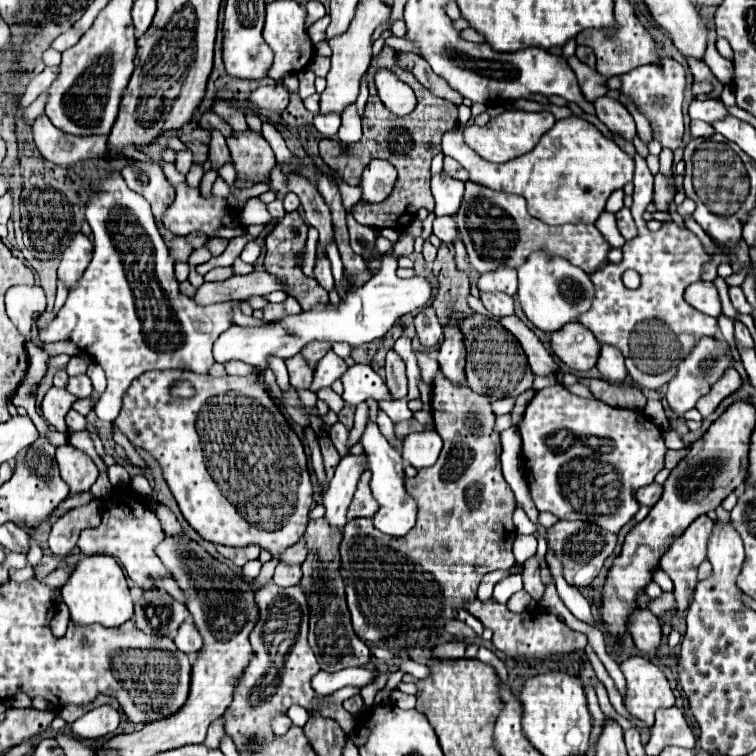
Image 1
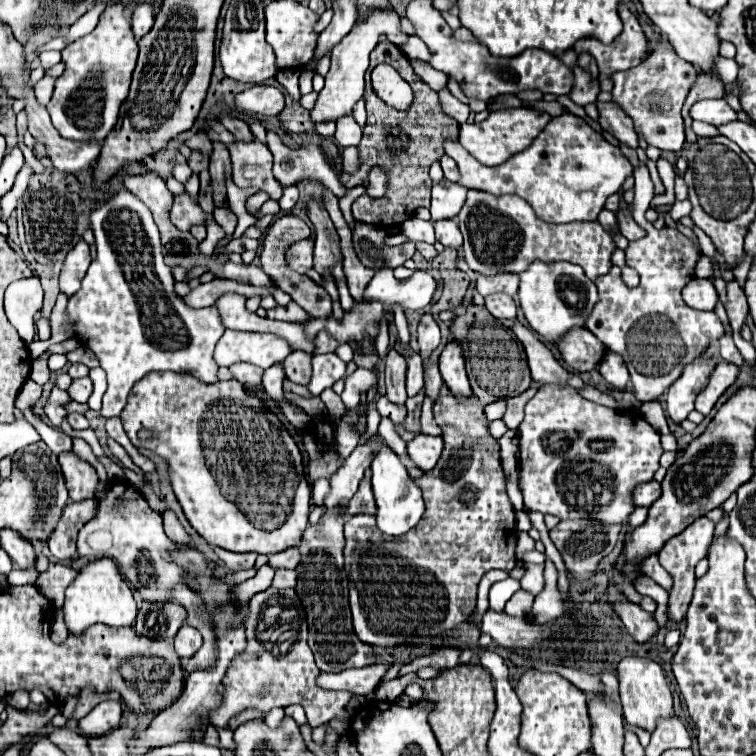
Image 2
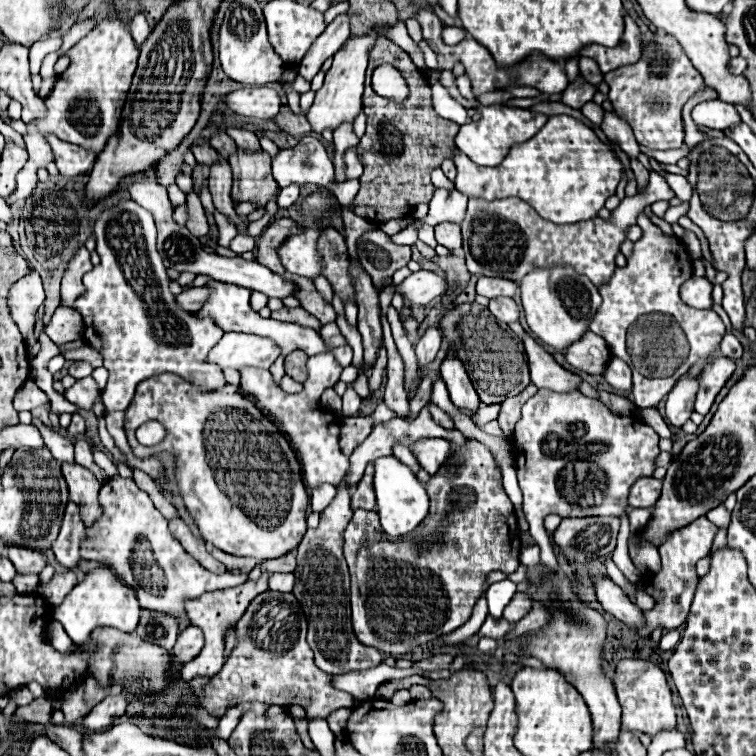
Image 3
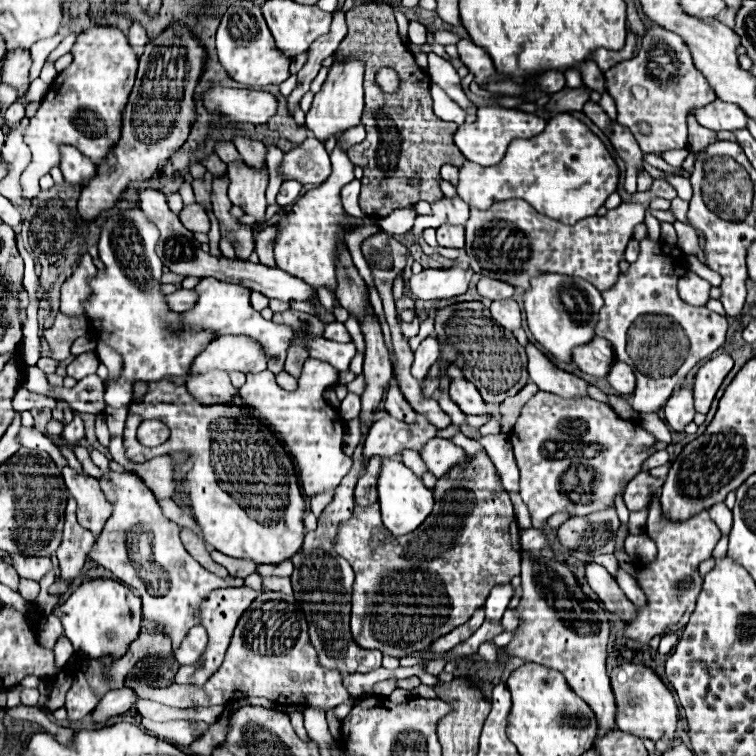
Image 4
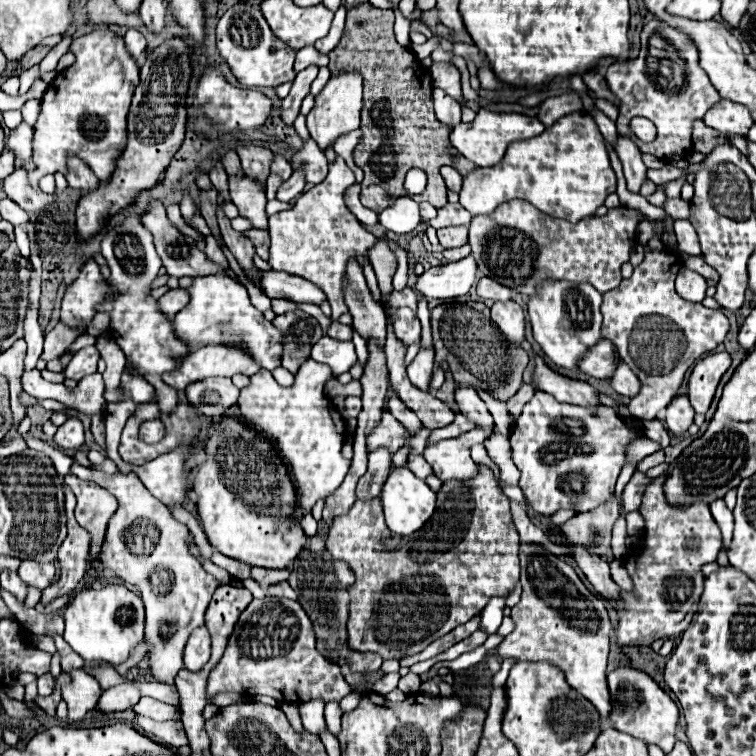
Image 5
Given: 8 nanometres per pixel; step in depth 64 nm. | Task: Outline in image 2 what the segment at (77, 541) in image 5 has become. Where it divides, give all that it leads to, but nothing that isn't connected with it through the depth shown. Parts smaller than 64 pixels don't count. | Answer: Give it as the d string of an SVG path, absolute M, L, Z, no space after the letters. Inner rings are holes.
M98 500L72 502L64 508L60 522L56 524L52 536L48 538L48 548L58 560L76 558L76 538L80 528L94 520L98 514Z

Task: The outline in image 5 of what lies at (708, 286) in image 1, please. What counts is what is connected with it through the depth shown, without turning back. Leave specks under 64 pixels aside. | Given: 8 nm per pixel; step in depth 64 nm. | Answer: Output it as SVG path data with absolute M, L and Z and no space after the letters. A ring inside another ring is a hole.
M682 266L680 274L676 278L676 290L684 300L700 304L706 298L706 288L708 288L706 278L702 278L700 274L696 274L696 272L688 270L686 266Z

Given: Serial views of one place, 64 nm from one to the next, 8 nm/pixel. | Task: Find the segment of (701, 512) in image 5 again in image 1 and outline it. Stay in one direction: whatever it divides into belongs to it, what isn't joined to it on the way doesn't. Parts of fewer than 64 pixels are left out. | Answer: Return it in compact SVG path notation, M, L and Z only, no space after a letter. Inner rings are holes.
M706 514L698 516L660 558L660 568L670 574L674 582L678 612L684 612L688 608L688 596L694 592L694 586L698 582L698 566L706 560L706 544L712 534L712 526L714 522Z

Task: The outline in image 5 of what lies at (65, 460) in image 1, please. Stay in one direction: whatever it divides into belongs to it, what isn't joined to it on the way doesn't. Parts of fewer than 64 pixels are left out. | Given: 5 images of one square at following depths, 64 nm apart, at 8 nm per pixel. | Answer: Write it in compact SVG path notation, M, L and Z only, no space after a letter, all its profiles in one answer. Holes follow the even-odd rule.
M66 474L64 482L76 494L76 500L78 500L78 504L76 504L76 520L78 520L80 526L84 526L92 534L90 556L92 556L92 560L96 560L96 556L98 556L98 552L102 548L102 542L104 542L108 520L116 512L116 506L118 506L116 498L112 498L96 482L80 480L74 474Z

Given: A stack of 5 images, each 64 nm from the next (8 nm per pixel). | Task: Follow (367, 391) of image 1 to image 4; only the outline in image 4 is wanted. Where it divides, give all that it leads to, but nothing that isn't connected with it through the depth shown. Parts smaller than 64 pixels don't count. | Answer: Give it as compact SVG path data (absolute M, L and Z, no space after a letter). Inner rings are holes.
M348 392L346 398L342 400L342 406L340 406L340 416L344 420L352 420L352 418L358 418L360 414L360 396Z

